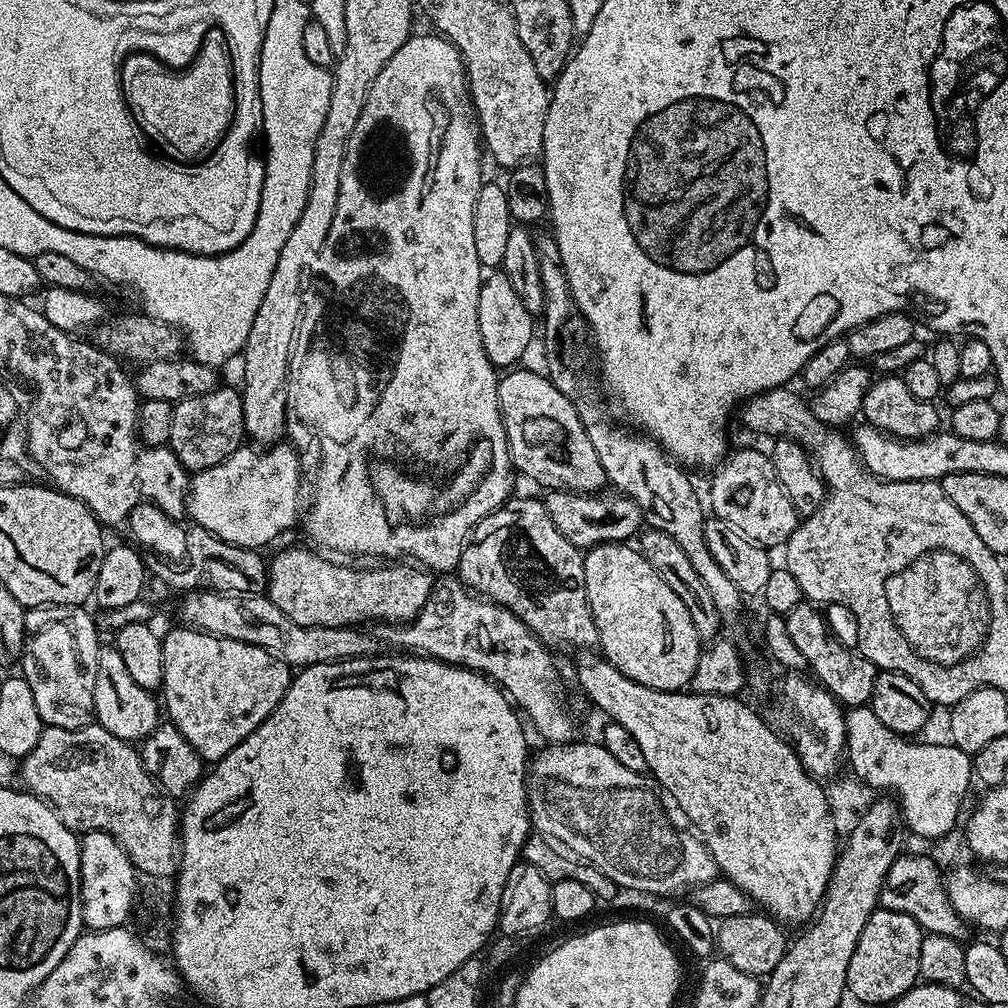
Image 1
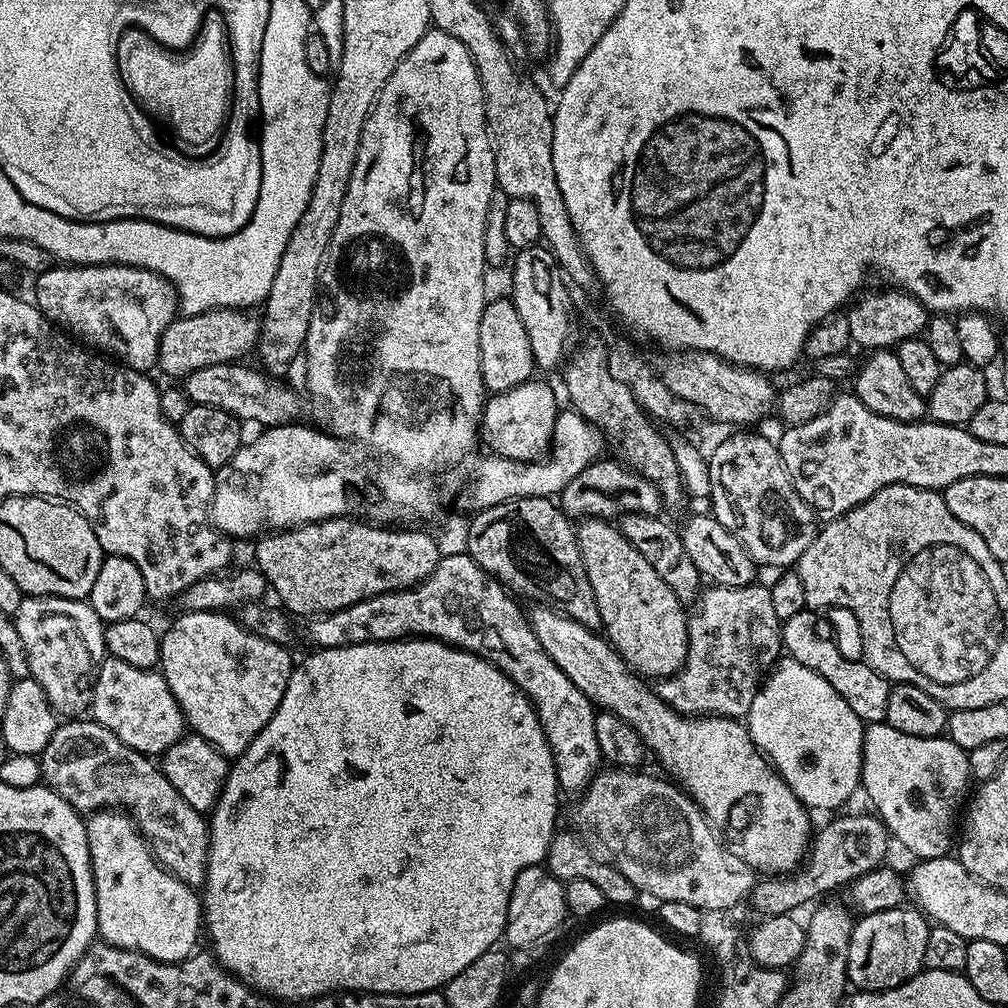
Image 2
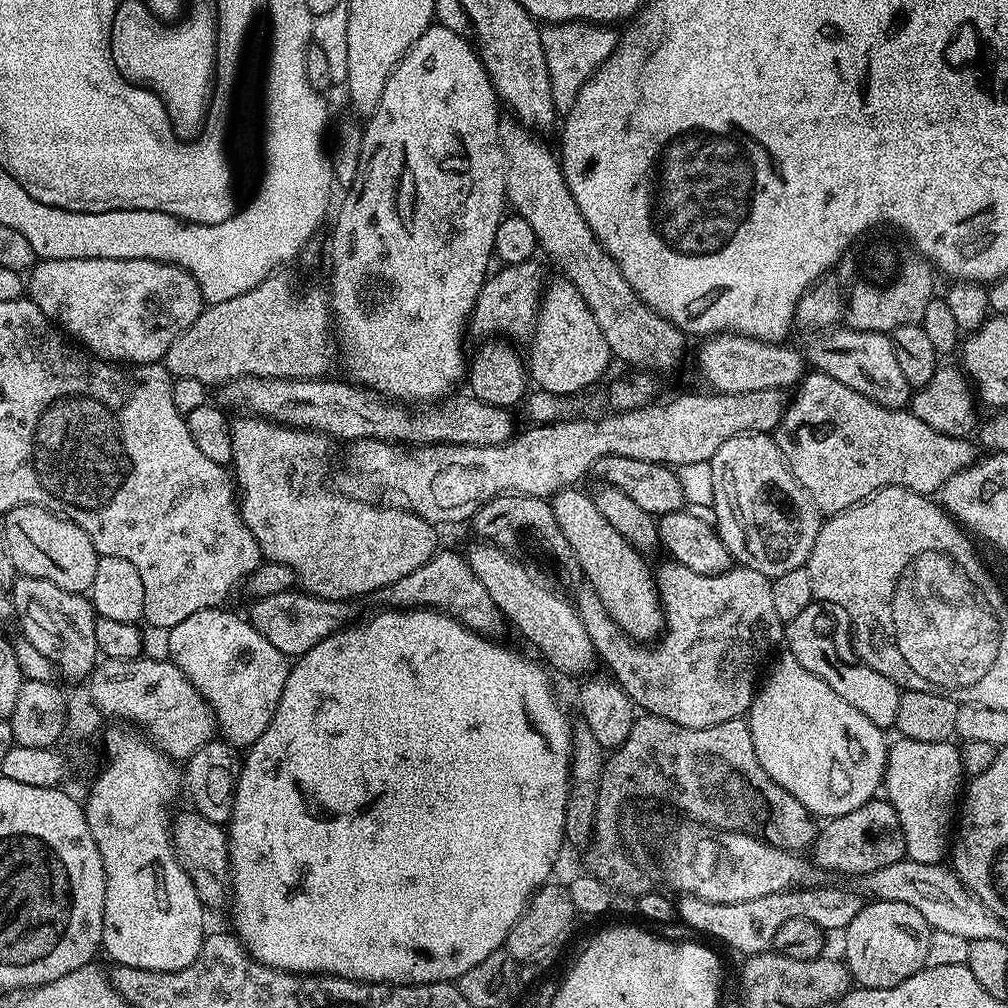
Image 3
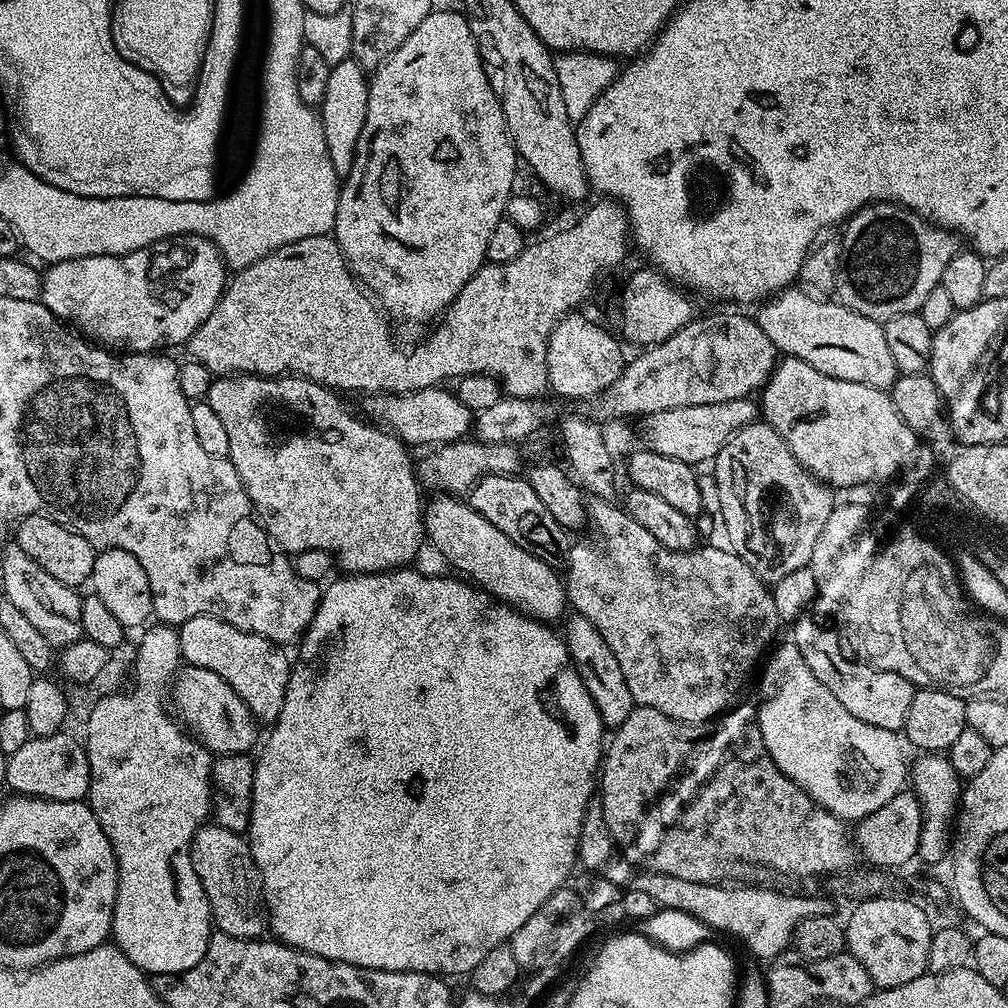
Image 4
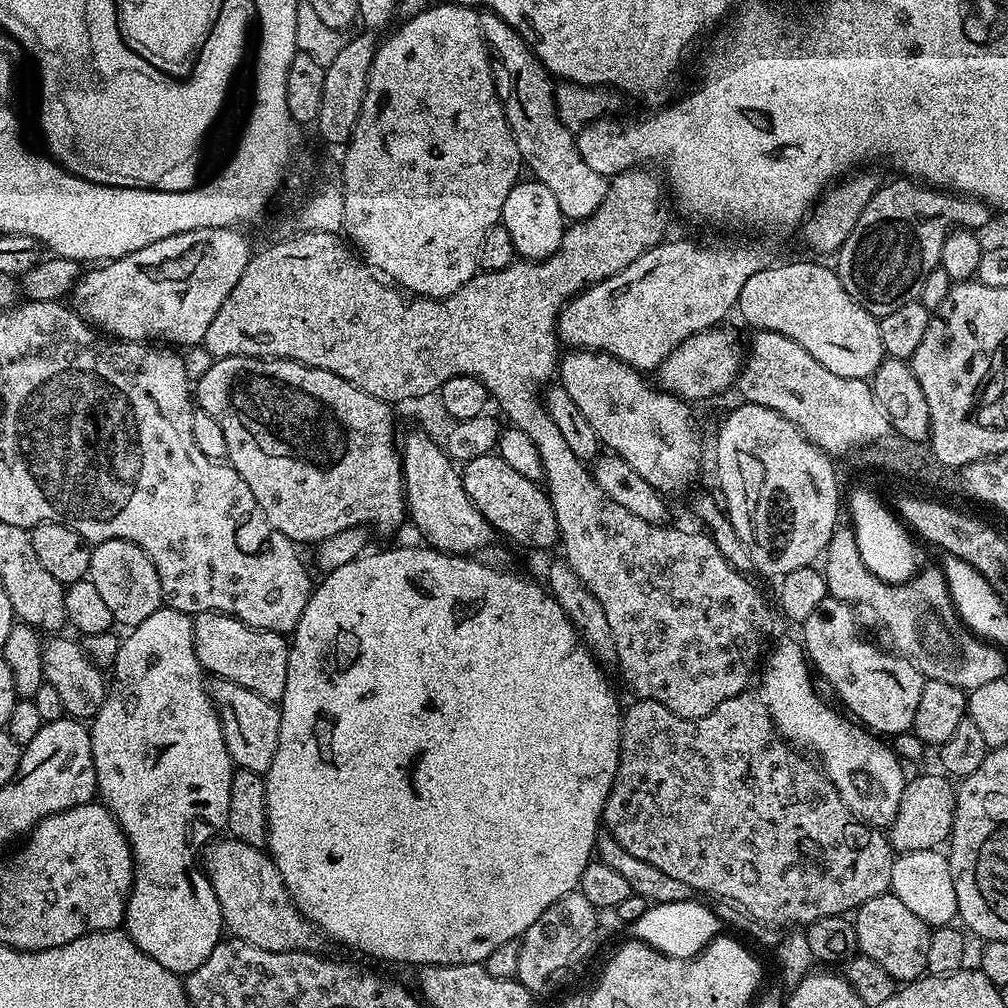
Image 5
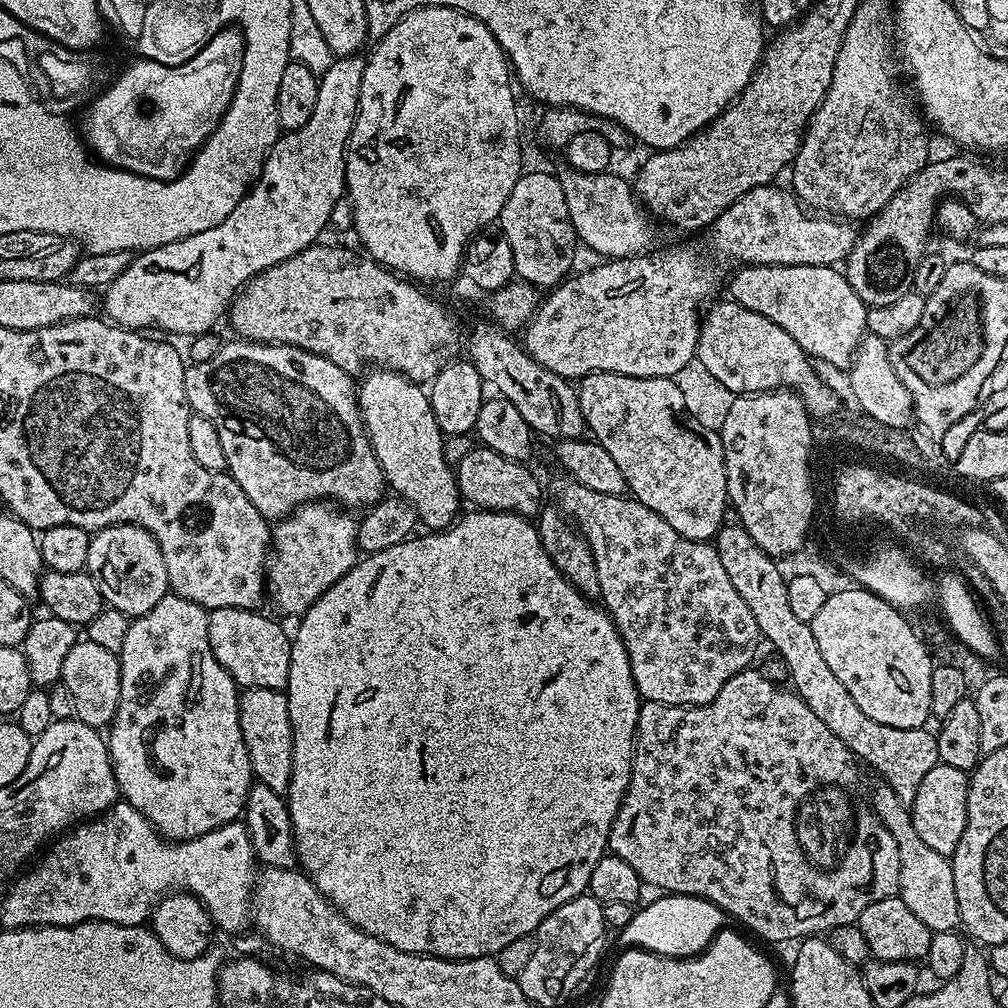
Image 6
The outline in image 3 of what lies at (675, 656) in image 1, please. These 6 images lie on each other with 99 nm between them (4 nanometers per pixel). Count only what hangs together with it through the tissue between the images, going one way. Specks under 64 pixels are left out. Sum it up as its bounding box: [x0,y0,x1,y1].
[551,486,666,642]

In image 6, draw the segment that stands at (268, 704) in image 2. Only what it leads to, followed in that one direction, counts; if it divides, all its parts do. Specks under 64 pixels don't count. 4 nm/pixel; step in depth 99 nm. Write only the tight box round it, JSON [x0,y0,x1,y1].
[208,608,292,689]

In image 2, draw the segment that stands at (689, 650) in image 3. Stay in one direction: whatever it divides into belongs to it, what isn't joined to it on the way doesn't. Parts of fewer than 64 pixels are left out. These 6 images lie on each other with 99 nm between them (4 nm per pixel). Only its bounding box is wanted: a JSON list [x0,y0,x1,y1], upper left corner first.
[654,582,782,718]

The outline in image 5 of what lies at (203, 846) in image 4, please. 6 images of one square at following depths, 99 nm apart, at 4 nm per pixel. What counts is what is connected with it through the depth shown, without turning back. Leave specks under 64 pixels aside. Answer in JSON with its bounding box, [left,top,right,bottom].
[202,838,317,952]

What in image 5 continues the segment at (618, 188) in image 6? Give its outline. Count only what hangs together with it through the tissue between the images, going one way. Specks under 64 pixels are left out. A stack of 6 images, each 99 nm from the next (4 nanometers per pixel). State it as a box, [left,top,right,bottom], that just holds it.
[480,10,609,221]

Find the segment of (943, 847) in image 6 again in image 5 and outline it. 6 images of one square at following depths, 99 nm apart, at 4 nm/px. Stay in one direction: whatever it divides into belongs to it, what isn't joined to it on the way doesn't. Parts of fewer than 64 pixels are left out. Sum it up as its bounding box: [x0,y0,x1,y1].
[886,772,956,854]

